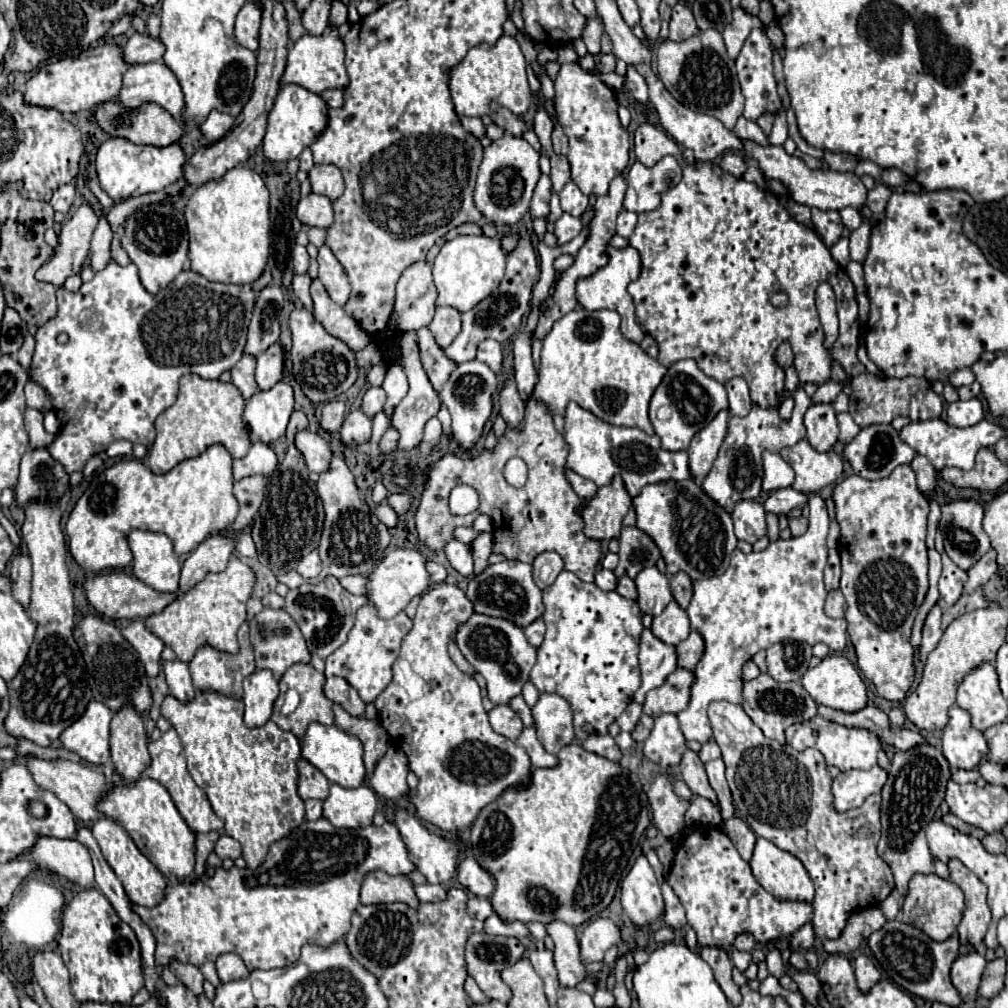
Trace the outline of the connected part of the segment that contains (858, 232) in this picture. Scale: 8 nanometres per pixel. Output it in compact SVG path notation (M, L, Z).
M863 218L860 227L851 232L849 236L849 251L852 261L862 263L862 261L866 259L870 245L872 227L873 222Z

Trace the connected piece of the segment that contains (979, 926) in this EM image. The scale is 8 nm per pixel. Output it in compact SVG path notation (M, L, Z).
M950 859L948 869L950 869L950 879L966 895L964 917L962 917L962 923L958 925L960 943L976 947L982 943L988 923L990 923L990 909L986 905L986 887L958 859Z

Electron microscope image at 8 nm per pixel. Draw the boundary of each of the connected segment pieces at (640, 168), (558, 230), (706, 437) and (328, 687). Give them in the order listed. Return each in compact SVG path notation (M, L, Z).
M662 157L654 167L634 161L628 169L628 189L624 209L634 213L652 211L660 205L662 193L682 179L682 169L674 157Z
M564 213L556 223L554 223L554 235L558 245L564 245L568 241L572 241L578 233L582 231L582 221L578 217L572 217L568 213Z
M720 411L712 423L708 423L688 447L688 459L690 459L690 473L696 479L704 479L710 473L710 467L714 459L718 457L718 449L726 437L726 423L728 423L728 411Z
M328 677L324 683L324 693L330 701L342 705L350 715L354 717L362 717L364 715L364 707L366 703L360 699L358 691L354 687L350 687L350 683L346 683L346 679L342 677Z

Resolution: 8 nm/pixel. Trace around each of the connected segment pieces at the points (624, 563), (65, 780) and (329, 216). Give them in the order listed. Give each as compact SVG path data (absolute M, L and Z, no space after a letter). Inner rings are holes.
M624 527L618 541L620 541L618 549L620 563L614 569L616 577L626 575L634 579L644 567L652 567L660 559L660 551L654 545L654 541L636 527Z
M28 755L24 763L26 763L32 779L42 789L52 791L62 803L66 803L76 819L80 819L80 821L96 821L98 817L102 817L102 813L96 809L96 803L110 789L108 775L104 775L104 769L88 769L88 767L80 765L80 763L72 763L72 761L66 761L66 759L44 761L44 759L38 759L34 755Z
M310 193L308 197L300 199L296 207L296 215L302 223L310 227L322 227L328 229L330 223L334 223L334 211L332 211L332 201L324 195Z

